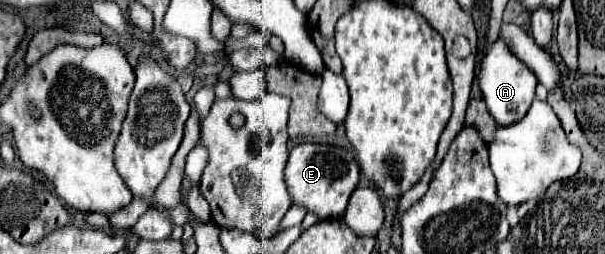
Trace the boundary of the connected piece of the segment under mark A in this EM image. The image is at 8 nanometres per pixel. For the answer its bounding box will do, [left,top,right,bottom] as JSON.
[478,37,538,125]

